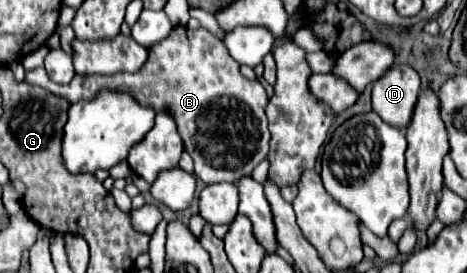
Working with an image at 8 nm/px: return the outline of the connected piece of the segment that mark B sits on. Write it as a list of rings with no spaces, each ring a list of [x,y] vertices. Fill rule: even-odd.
[[[178,25],[164,41],[148,51],[148,61],[136,73],[76,75],[68,85],[56,85],[48,79],[44,67],[36,67],[26,73],[26,81],[70,103],[92,99],[100,89],[132,93],[142,105],[168,111],[172,119],[176,119],[184,147],[194,161],[194,175],[206,185],[220,181],[236,183],[240,177],[248,177],[258,163],[266,159],[270,143],[268,119],[264,113],[268,95],[260,81],[246,79],[224,43],[206,29]]]

